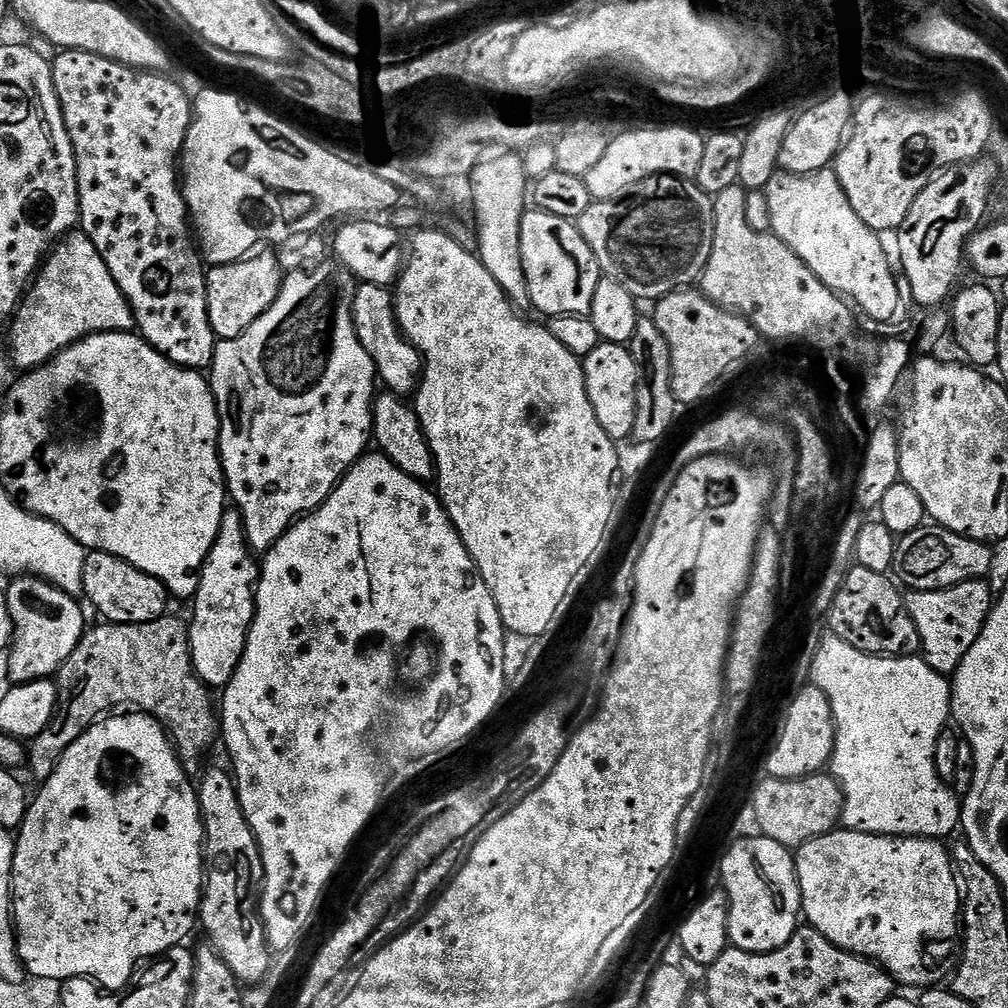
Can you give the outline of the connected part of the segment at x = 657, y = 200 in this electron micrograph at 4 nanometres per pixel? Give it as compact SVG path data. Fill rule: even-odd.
M671 174L651 176L630 186L630 190L617 200L593 202L586 214L580 216L578 227L590 250L594 250L594 258L607 279L626 286L626 290L630 290L637 301L655 302L662 296L695 285L703 276L706 262L710 262L714 242L716 223L712 201L713 197L691 179Z

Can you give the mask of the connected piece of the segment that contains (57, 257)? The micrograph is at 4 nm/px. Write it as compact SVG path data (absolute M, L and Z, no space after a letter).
M73 230L59 241L48 253L41 269L36 273L29 289L24 293L20 307L7 329L10 360L22 370L31 370L57 356L63 348L69 348L84 336L93 336L96 332L132 332L136 328L136 320L132 316L132 308L122 294L118 282L110 274L102 254L90 242L83 230Z

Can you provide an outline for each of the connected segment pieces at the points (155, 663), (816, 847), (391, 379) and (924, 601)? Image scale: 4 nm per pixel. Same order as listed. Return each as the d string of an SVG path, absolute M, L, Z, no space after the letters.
M165 614L159 620L149 624L109 624L100 622L97 628L89 627L84 637L74 646L74 654L66 658L54 683L58 693L56 713L51 722L30 741L26 748L26 764L32 767L32 776L36 782L43 782L54 774L62 754L84 733L85 728L95 724L102 714L111 713L119 704L128 704L133 709L147 712L167 726L166 731L175 747L176 755L185 769L193 770L204 760L212 739L218 736L218 712L212 708L212 696L207 684L196 676L192 665L192 655L188 645L188 624L173 614Z
M833 830L824 836L819 836L795 849L796 873L800 883L800 902L802 916L816 931L842 950L852 952L855 956L862 956L865 960L872 960L880 965L897 985L909 984L915 990L927 990L939 985L944 975L947 977L953 971L954 961L958 956L958 945L962 940L962 917L960 905L962 903L962 889L958 883L956 869L952 863L949 849L943 848L941 841L927 836L875 836L869 832L854 832L851 830Z
M361 283L357 287L356 297L352 299L352 321L366 354L370 354L374 362L379 383L385 384L391 395L411 397L420 382L422 357L400 330L393 293L382 285Z
M987 579L967 580L952 588L930 590L929 592L909 591L906 596L908 613L918 630L920 652L926 663L935 672L955 673L956 667L966 658L966 650L978 642L978 634L984 619L992 610L994 592L988 589Z

